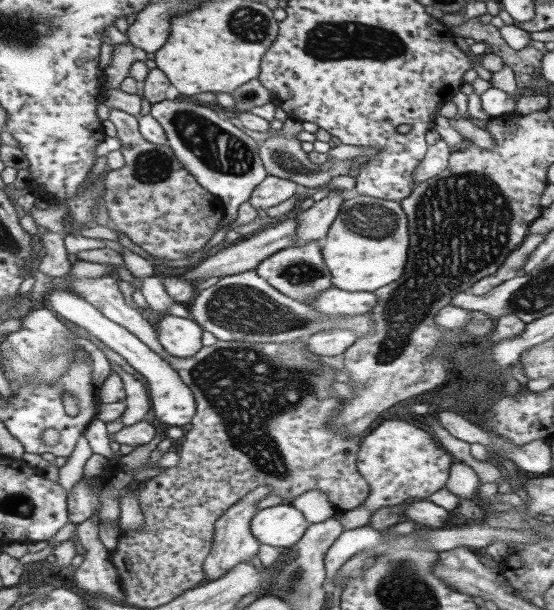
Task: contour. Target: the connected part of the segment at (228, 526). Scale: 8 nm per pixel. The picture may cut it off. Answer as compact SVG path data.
M258 485L254 491L250 491L248 495L242 497L238 503L232 504L226 512L216 520L212 549L208 556L206 556L206 560L204 560L204 581L202 584L216 581L216 579L232 569L234 565L238 563L248 563L248 561L259 552L261 543L252 535L250 522L252 522L254 514L258 512L258 501L264 499L271 493L273 493L272 487L268 487L268 485Z

